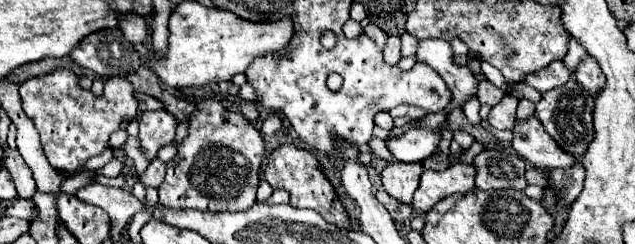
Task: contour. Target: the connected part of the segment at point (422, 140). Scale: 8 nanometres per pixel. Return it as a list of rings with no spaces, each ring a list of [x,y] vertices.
[[[411,129],[405,131],[403,135],[397,135],[395,139],[387,139],[385,143],[395,161],[415,163],[433,155],[439,149],[439,141],[441,141],[441,133]]]

